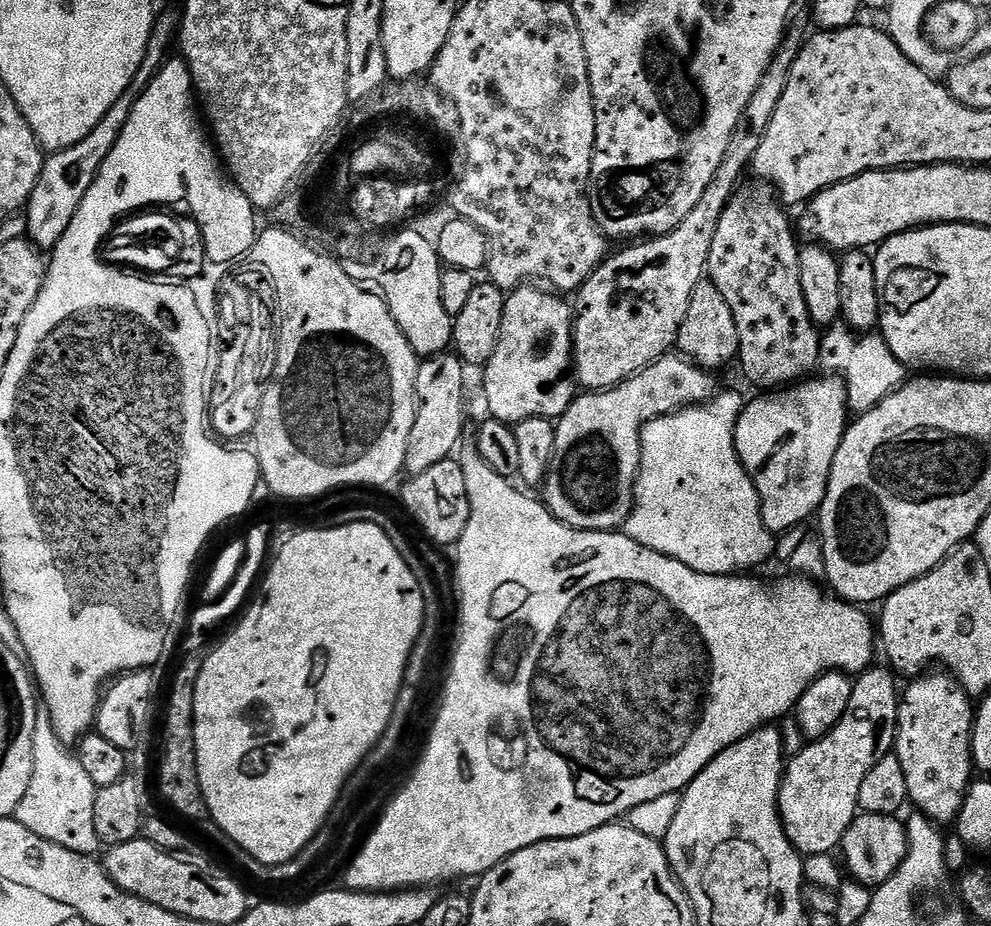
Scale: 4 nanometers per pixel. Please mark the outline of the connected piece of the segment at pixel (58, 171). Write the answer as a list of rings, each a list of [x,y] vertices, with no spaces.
[[[172,12],[166,13],[165,16],[164,13],[157,15],[156,25],[153,26],[150,34],[148,49],[132,82],[131,90],[125,92],[122,98],[118,98],[118,102],[114,102],[114,106],[110,106],[106,118],[102,118],[102,122],[98,122],[98,126],[94,126],[94,130],[90,130],[90,134],[86,134],[86,138],[82,138],[82,142],[61,152],[51,153],[45,159],[42,174],[34,186],[34,194],[30,194],[26,205],[26,213],[28,212],[26,236],[37,248],[41,250],[55,248],[57,242],[62,238],[62,234],[66,234],[70,222],[74,222],[74,214],[78,214],[78,206],[82,206],[82,198],[86,194],[86,190],[90,190],[106,154],[110,154],[110,150],[114,150],[114,142],[118,142],[122,126],[126,126],[126,122],[130,118],[137,94],[143,92],[146,85],[160,73],[161,68],[169,59],[168,51],[171,48],[173,51],[177,36],[177,13],[176,16]]]

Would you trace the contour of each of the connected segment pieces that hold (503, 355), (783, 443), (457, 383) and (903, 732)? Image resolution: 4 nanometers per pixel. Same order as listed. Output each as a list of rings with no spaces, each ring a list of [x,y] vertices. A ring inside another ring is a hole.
[[[521,286],[505,299],[498,344],[483,369],[484,400],[491,419],[513,426],[526,418],[555,421],[576,399],[575,383],[552,388],[573,367],[574,312],[564,300],[540,286]]]
[[[831,374],[823,378],[825,380],[808,378],[779,390],[765,391],[757,395],[760,396],[757,400],[749,399],[738,418],[736,449],[742,466],[748,471],[748,477],[758,490],[762,522],[773,534],[788,532],[811,516],[813,519],[826,498],[830,466],[834,466],[834,454],[838,454],[844,429],[850,423],[850,409],[844,381]]]
[[[455,351],[440,352],[427,357],[416,369],[416,417],[410,430],[410,439],[406,441],[406,458],[404,472],[409,477],[423,474],[430,466],[449,459],[461,447],[460,439],[464,436],[464,371],[466,365]]]
[[[929,670],[913,679],[908,689],[903,689],[900,709],[896,719],[896,742],[894,754],[902,762],[902,774],[906,774],[909,801],[915,811],[935,820],[937,825],[955,825],[960,817],[964,799],[973,783],[972,763],[972,722],[974,700],[965,688],[951,674],[944,670]]]

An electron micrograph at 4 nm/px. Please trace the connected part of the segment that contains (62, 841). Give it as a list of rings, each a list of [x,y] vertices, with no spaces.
[[[43,706],[37,707],[34,722],[34,774],[30,774],[30,787],[22,802],[18,802],[14,819],[26,826],[30,834],[46,838],[46,842],[54,842],[83,856],[95,857],[102,848],[98,830],[94,830],[96,790],[79,755],[58,738],[50,722],[50,710]]]

